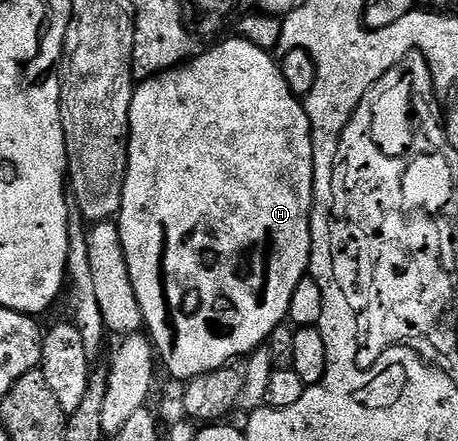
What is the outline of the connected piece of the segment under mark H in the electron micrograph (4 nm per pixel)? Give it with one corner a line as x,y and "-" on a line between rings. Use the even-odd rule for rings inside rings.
239,36
239,38
230,38
227,42
212,47
211,50
205,50
203,49
197,56
183,62
180,66
174,67
172,70
165,70
164,73
157,74
154,78
147,78
137,83
134,99
130,105
130,151
126,157
126,179
122,189
122,209
116,215
120,240
124,244
124,256
132,280
132,288
136,292
136,300
142,309
142,321
148,331
148,337
154,343
161,365
163,362
166,365
167,372
174,378
182,378
181,380
204,376
208,372
212,372
217,366
226,366
232,361
242,360
253,354
269,339
270,334
277,326
283,325
287,321
286,313
289,310
291,318
289,318
289,321
295,327
300,327
317,325
323,308
320,286
316,284
314,278
308,275
310,268
310,213
314,207
314,157
312,156
312,136
310,135
310,121
306,115
306,107
300,101
299,95
293,94
288,88
279,63
275,59
273,62
270,59
273,57
267,51
261,50
255,42

